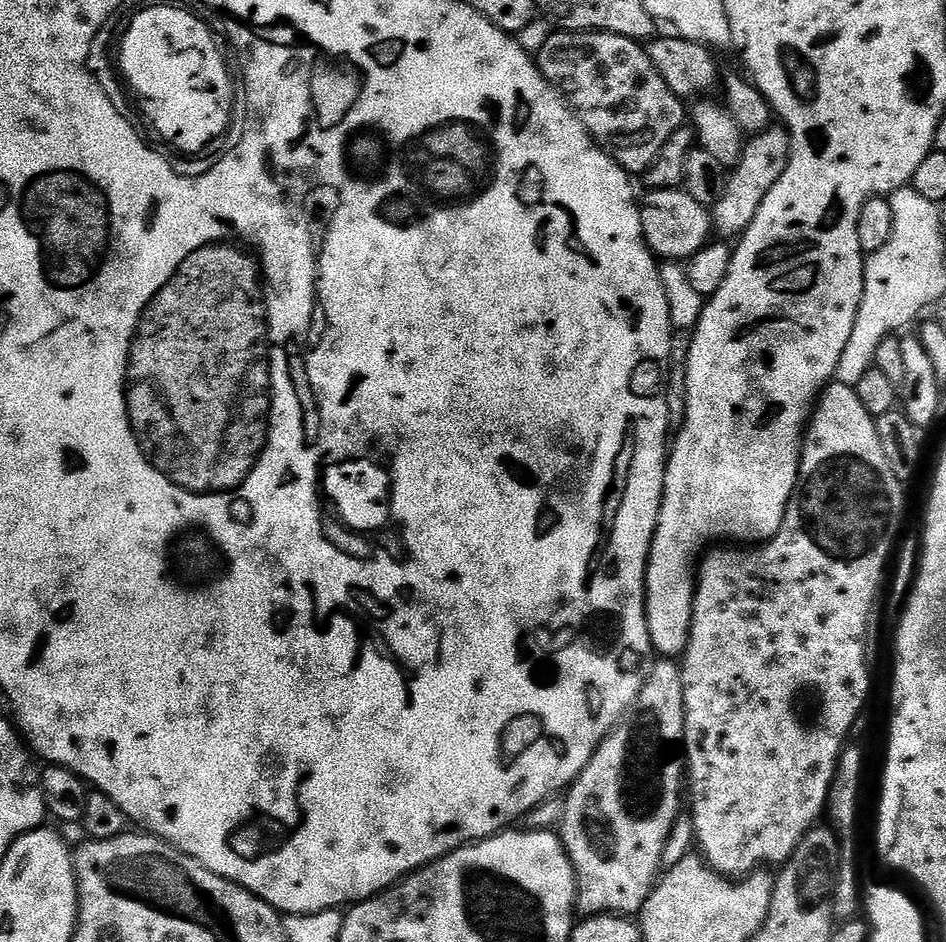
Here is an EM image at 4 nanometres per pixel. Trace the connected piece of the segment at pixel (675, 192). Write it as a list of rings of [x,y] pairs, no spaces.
[[[683,187],[658,188],[649,191],[647,194],[649,196],[645,200],[643,197],[640,204],[640,217],[642,218],[642,234],[644,240],[648,243],[648,249],[653,256],[664,262],[687,262],[691,260],[694,254],[698,254],[704,249],[713,235],[711,211],[705,205],[694,202],[692,195],[685,192]]]

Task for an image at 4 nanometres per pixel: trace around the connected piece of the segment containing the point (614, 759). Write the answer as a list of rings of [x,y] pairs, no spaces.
[[[664,658],[659,662],[651,665],[646,687],[626,719],[608,733],[592,761],[566,792],[565,820],[558,835],[576,872],[576,906],[581,913],[584,911],[585,917],[615,914],[632,918],[643,909],[658,883],[660,859],[680,812],[680,791],[683,793],[686,788],[684,683],[675,659]]]

